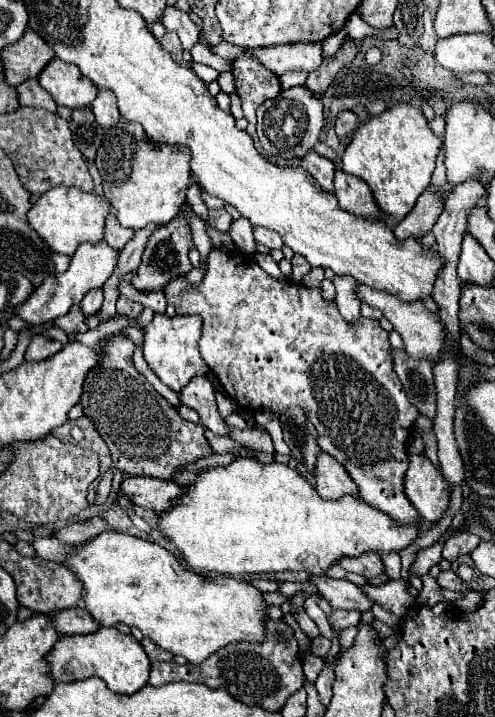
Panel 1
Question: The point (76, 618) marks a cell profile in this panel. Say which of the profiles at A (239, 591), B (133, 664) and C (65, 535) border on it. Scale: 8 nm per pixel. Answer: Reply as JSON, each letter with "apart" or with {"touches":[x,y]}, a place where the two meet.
{"A":{"touches":[91,615]},"B":{"touches":[81,634]},"C":"apart"}

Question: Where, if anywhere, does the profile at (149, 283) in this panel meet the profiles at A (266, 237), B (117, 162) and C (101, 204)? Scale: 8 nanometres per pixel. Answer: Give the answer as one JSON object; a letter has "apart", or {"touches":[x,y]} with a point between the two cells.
{"A":"apart","B":{"touches":[169,222]},"C":"apart"}

